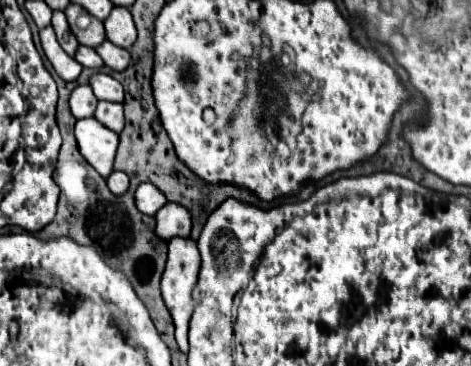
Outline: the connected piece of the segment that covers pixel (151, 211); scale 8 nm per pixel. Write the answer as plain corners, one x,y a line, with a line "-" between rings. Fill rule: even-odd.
143,182
143,184
137,188
135,200
137,200
137,208
139,208
143,214
147,214
147,216
155,216
157,210
159,210
161,206
165,206
165,202
167,202
165,194
163,194
155,184
151,184
151,182

